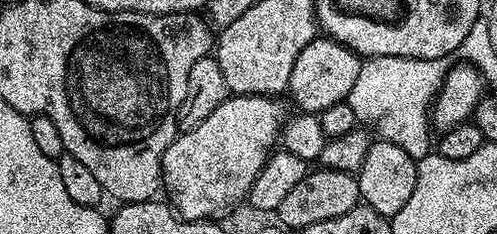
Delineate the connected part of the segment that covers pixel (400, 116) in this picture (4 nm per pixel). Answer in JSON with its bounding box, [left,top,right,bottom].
[346,55,449,161]

